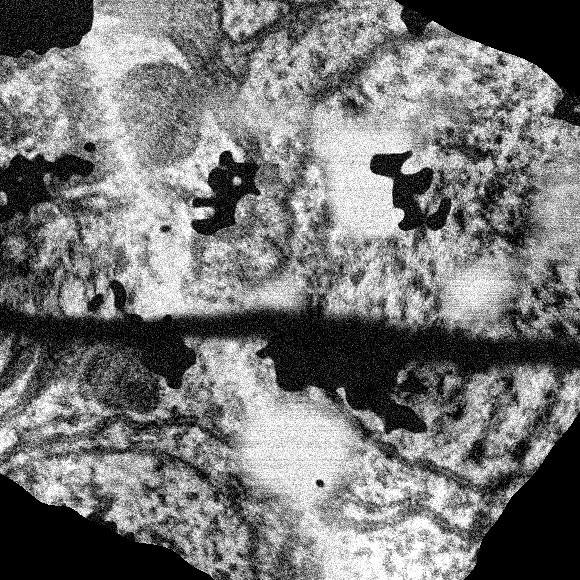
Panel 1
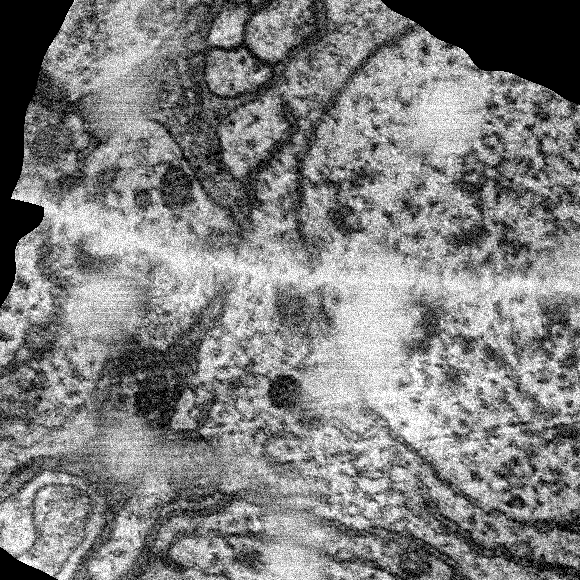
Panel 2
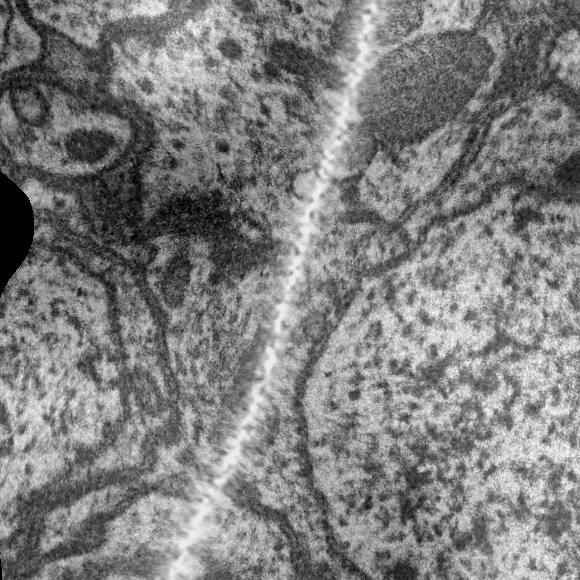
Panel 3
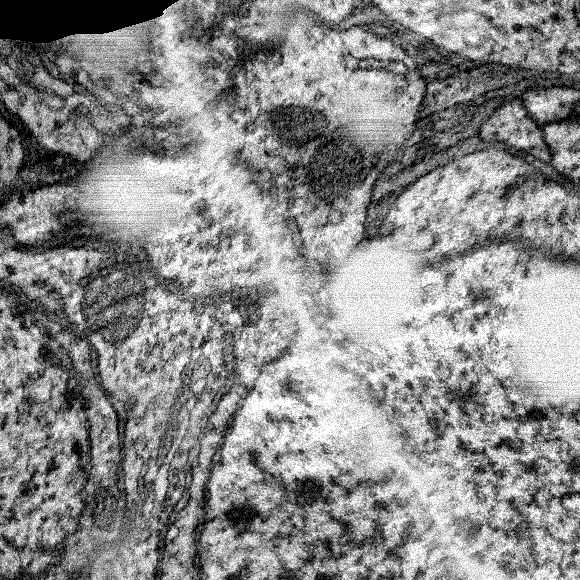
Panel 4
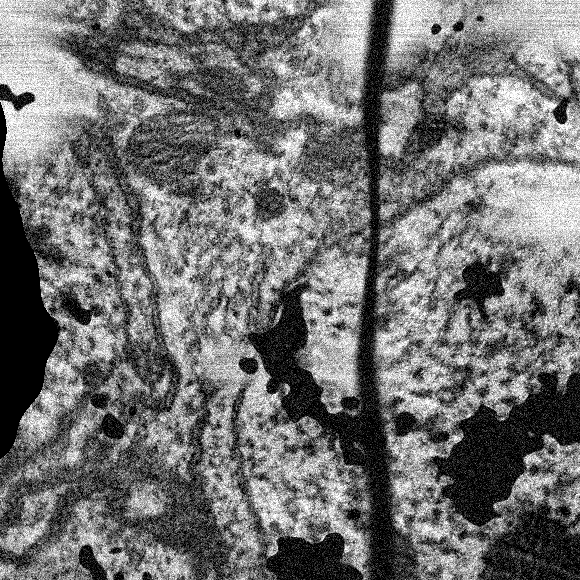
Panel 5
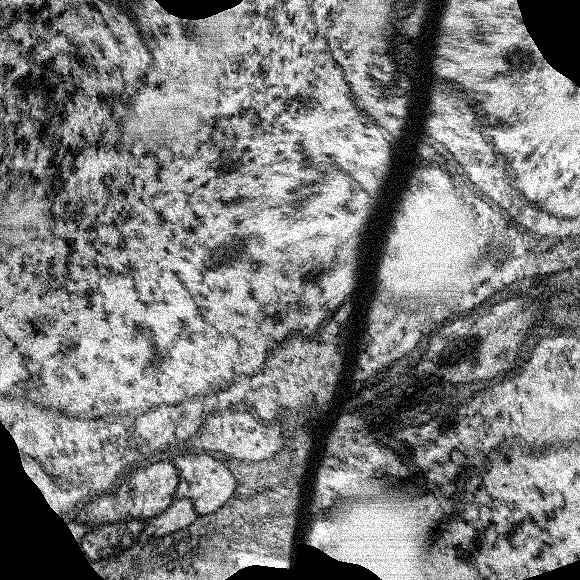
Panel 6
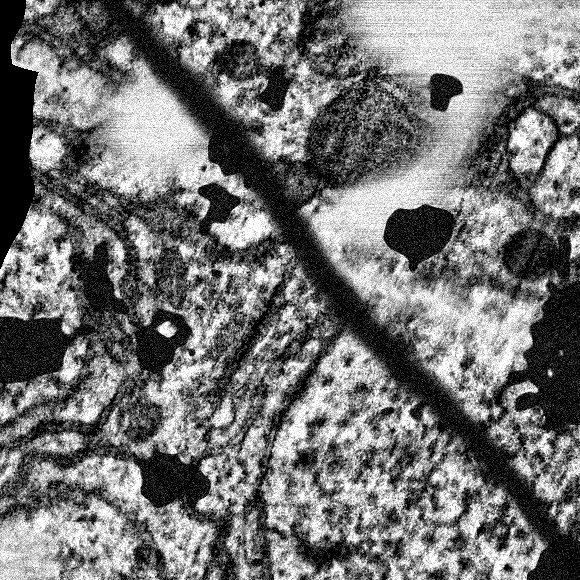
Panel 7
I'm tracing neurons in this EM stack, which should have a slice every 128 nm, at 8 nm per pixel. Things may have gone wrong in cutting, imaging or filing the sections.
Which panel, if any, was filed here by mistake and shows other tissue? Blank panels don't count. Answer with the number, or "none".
none

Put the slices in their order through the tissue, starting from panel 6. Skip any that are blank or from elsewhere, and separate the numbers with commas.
6, 2, 5, 4, 1, 3, 7

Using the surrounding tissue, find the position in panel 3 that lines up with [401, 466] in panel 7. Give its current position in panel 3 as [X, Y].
[441, 435]

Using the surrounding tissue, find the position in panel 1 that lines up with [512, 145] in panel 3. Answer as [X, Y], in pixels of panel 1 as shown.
[282, 105]

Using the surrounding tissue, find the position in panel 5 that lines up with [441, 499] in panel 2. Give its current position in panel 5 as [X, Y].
[225, 387]

